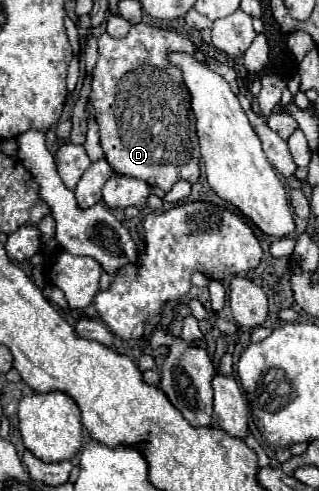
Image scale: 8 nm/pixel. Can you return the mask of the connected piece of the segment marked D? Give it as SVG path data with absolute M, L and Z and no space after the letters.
M145 22L131 26L129 34L121 40L111 38L109 34L99 36L99 60L91 84L91 102L95 108L95 120L101 130L101 148L105 152L105 160L117 174L145 180L149 186L159 186L165 192L169 192L177 180L187 180L195 184L199 180L201 160L195 120L191 112L191 92L187 92L187 86L183 84L183 72L179 72L179 68L169 62L171 52L191 52L195 60L203 60L203 64L207 64L213 72L219 72L219 76L229 82L231 90L239 94L237 74L229 64L209 58L203 50L199 50L191 40L183 38L181 34L171 30L159 30Z

